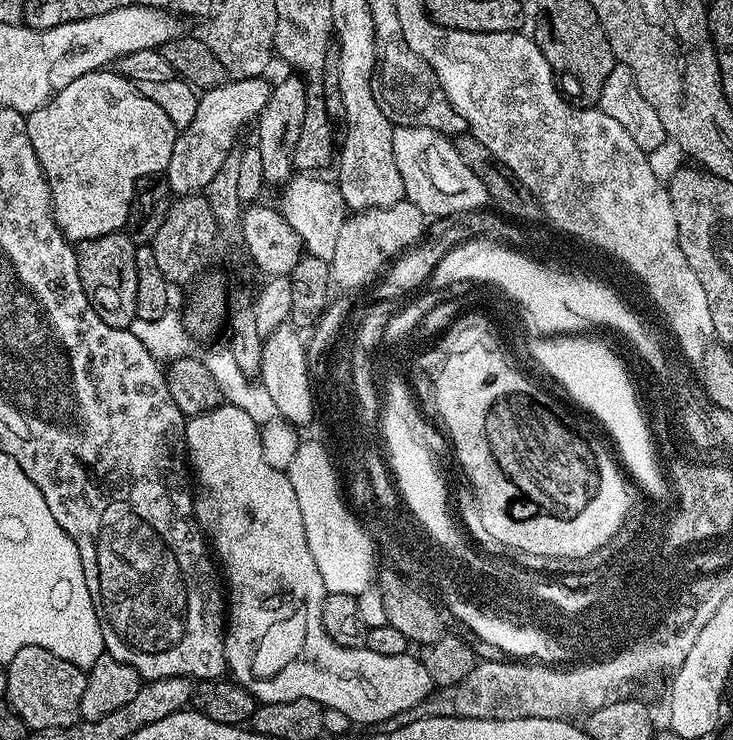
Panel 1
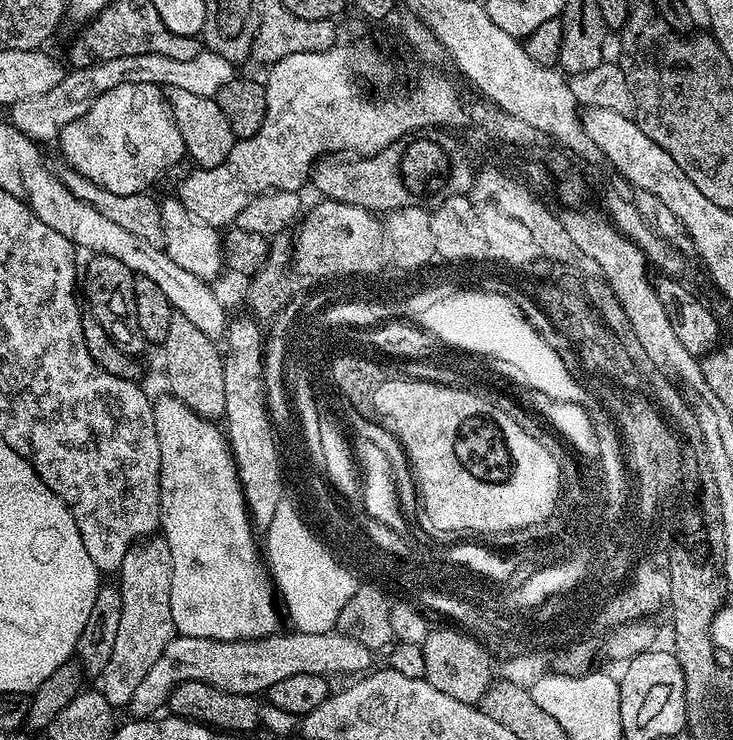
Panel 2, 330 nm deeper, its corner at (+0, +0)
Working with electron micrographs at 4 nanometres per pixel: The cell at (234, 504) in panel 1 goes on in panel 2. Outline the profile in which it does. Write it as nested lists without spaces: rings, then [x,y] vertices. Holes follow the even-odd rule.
[[[163,394],[164,396],[155,397],[152,400],[152,413],[154,414],[154,422],[156,423],[156,433],[158,434],[158,446],[160,447],[160,528],[164,540],[168,544],[170,550],[170,562],[172,563],[172,577],[170,578],[170,614],[174,618],[174,626],[177,633],[182,636],[189,636],[190,638],[210,638],[211,640],[261,640],[266,635],[266,630],[272,624],[272,615],[275,614],[276,608],[272,605],[272,596],[274,600],[274,585],[270,579],[270,573],[266,567],[265,557],[262,555],[261,545],[258,543],[257,533],[254,531],[252,517],[248,511],[248,503],[244,500],[244,491],[240,485],[240,475],[236,469],[236,460],[232,456],[232,445],[229,443],[225,429],[219,423],[205,420],[204,417],[199,416],[194,410],[190,410],[190,406],[186,406],[177,396],[171,394]]]

